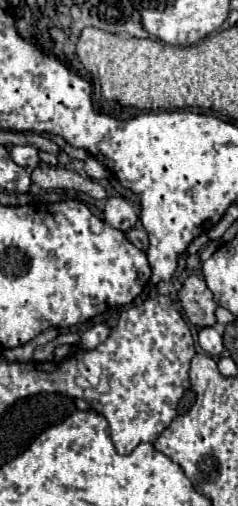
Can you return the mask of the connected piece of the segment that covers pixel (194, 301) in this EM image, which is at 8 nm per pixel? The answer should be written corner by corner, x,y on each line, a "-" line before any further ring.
190,276
182,288
178,290
178,300
188,316
188,320
198,326
214,326
216,318
214,318
214,310
216,310
216,302
212,292
208,290
206,282
198,276

